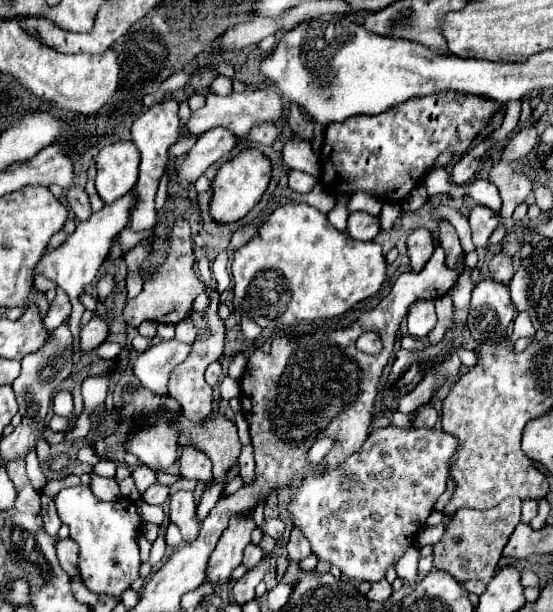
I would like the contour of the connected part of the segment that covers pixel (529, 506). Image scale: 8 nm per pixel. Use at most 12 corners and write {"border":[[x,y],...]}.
{"border":[[523,500],[523,524],[537,516],[537,500]]}

